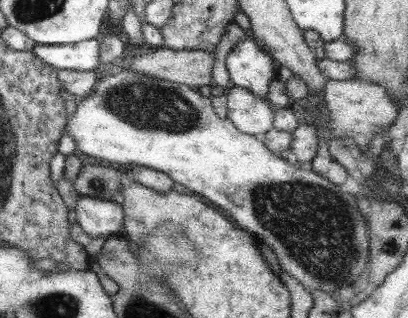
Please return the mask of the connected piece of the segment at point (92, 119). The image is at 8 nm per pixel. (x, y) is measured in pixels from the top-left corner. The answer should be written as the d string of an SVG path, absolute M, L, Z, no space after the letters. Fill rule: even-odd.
M110 70L100 74L92 92L80 101L74 109L75 112L72 117L68 117L66 120L65 131L74 141L74 150L76 152L78 151L80 154L88 156L88 158L98 158L98 160L116 162L116 164L140 165L163 172L170 180L173 180L175 187L185 192L196 193L204 200L210 201L212 205L218 206L220 210L227 213L228 218L234 218L234 222L238 222L238 226L241 226L242 230L255 234L263 242L263 245L268 246L274 252L279 267L286 274L290 274L298 284L302 284L302 288L308 290L309 293L312 290L320 290L320 292L326 292L326 294L334 294L334 292L338 292L338 288L354 284L358 280L360 272L364 270L364 264L368 260L369 236L366 236L368 228L366 219L358 210L354 195L344 192L339 185L334 185L308 166L296 169L290 164L289 159L282 159L282 157L268 151L259 137L239 131L233 125L233 122L230 122L230 119L217 118L214 115L213 106L210 106L208 97L200 96L198 92L194 92L193 87L168 82L166 79L152 78L152 76L140 74L140 72L134 70Z

